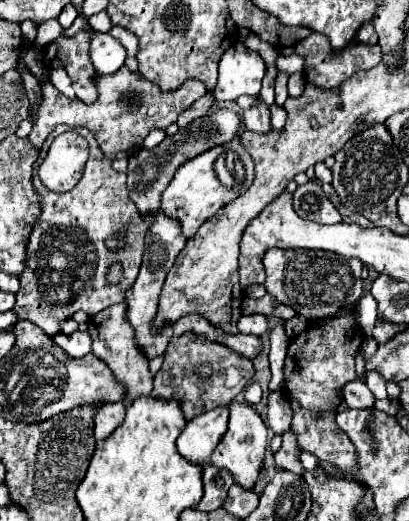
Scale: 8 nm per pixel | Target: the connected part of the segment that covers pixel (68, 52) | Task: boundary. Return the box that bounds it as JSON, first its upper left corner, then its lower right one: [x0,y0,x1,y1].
[46,32,98,104]

